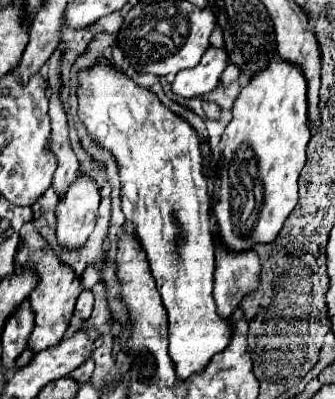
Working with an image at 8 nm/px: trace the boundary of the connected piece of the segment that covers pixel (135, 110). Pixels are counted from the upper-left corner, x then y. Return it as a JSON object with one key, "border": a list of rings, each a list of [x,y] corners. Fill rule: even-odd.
{"border":[[[101,61],[89,71],[79,75],[79,117],[97,145],[111,151],[119,163],[121,175],[121,207],[127,221],[135,227],[135,235],[147,255],[149,271],[155,279],[163,307],[169,317],[169,355],[175,363],[179,379],[203,371],[213,355],[221,353],[233,335],[231,321],[217,315],[213,301],[213,271],[215,271],[215,243],[211,231],[211,195],[203,177],[203,157],[199,139],[193,127],[171,113],[161,101],[145,87],[139,87],[120,69]]]}

